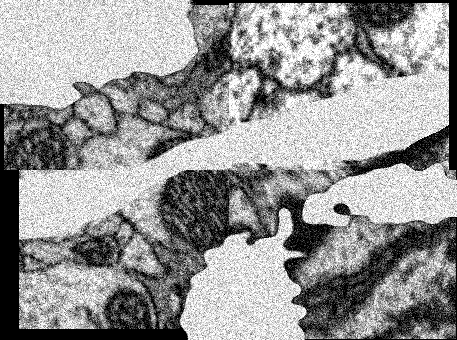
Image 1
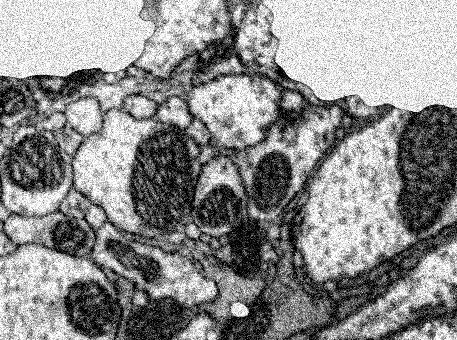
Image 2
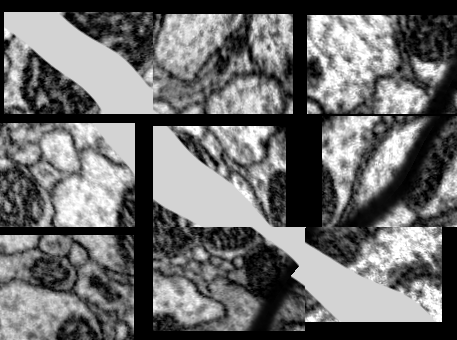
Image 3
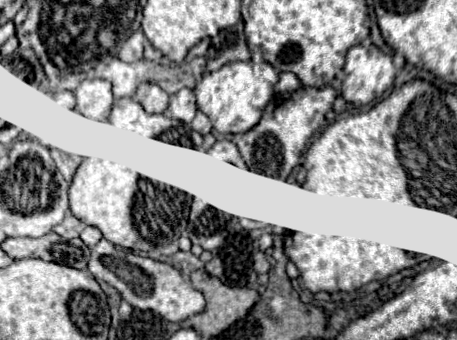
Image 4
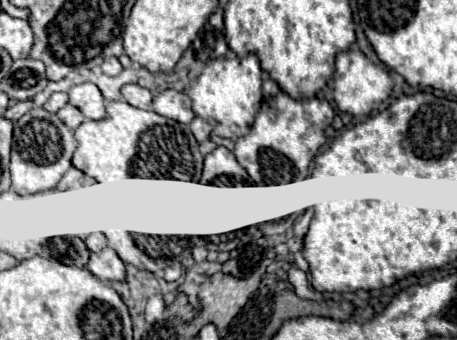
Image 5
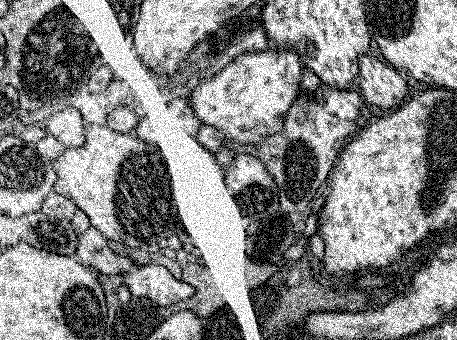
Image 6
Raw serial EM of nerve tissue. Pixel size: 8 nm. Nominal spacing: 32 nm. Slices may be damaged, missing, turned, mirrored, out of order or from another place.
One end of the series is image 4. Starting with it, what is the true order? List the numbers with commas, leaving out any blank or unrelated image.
4, 2, 3, 6, 1, 5

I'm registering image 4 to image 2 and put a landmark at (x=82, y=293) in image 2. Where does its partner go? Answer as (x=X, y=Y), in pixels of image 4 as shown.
(x=80, y=298)

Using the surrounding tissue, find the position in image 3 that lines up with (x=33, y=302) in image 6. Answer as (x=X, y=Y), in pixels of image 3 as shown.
(x=29, y=332)

